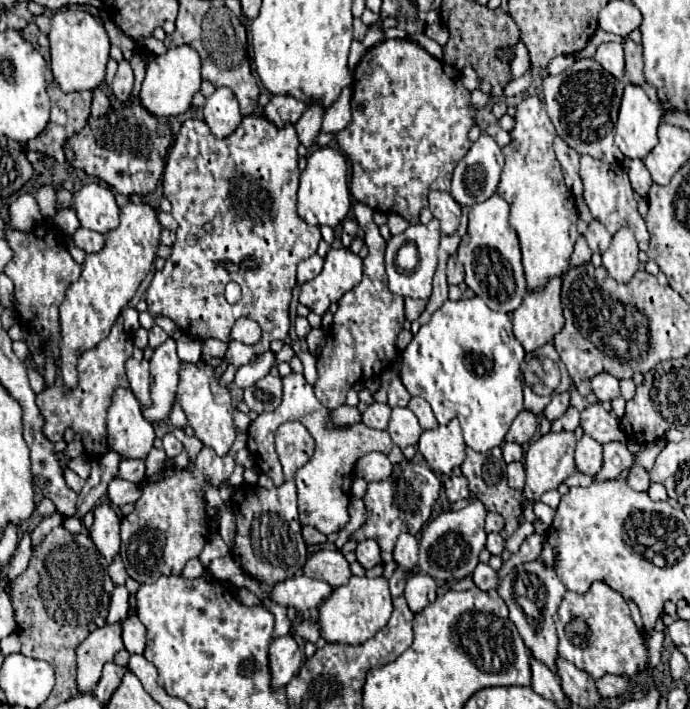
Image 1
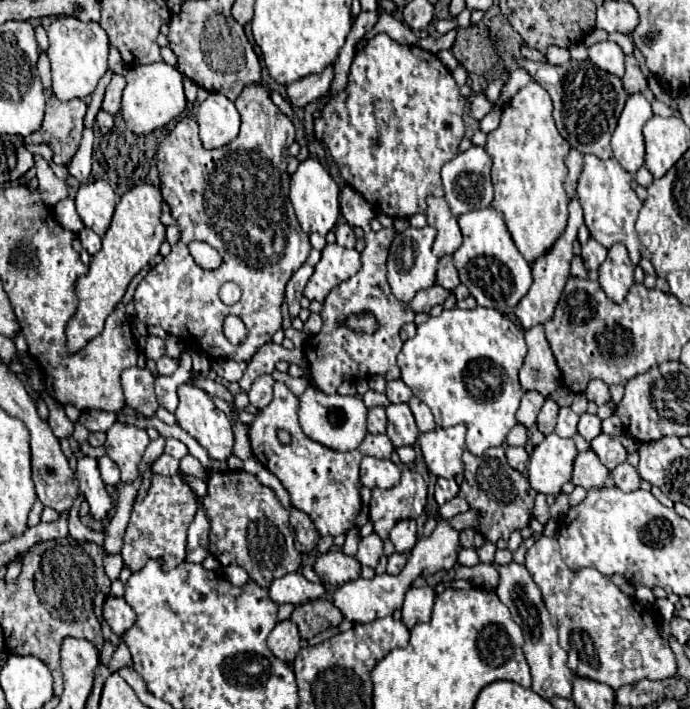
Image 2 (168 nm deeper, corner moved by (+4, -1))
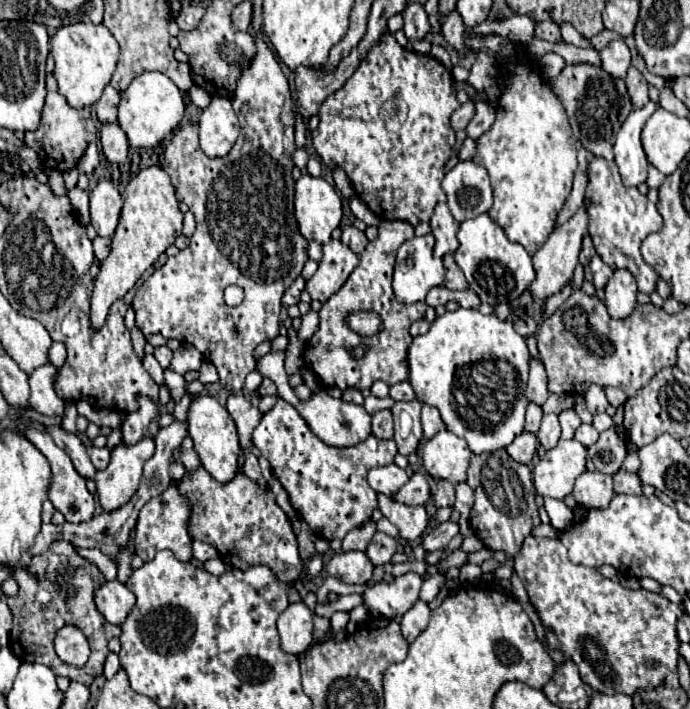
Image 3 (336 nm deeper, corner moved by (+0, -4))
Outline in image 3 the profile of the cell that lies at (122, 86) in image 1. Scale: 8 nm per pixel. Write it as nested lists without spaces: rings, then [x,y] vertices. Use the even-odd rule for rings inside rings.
[[[108,85],[104,89],[104,95],[96,103],[96,115],[100,123],[116,123],[118,121],[118,103],[120,103],[120,93]]]

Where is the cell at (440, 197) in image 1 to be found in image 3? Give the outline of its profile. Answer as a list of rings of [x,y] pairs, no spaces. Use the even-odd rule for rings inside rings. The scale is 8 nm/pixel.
[[[446,203],[436,205],[434,215],[430,219],[430,227],[432,227],[432,235],[436,237],[436,245],[434,245],[436,257],[444,257],[446,253],[454,253],[458,249],[456,233],[458,233],[460,223],[452,217]]]

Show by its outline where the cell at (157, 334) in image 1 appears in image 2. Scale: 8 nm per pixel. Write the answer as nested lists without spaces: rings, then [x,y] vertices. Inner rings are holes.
[[[148,336],[148,342],[146,342],[146,350],[144,350],[146,358],[150,360],[160,360],[164,354],[166,354],[166,348],[164,348],[164,340],[158,338],[158,336]]]

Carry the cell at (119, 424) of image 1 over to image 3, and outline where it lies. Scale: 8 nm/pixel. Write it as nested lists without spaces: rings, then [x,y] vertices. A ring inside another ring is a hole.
[[[144,437],[134,445],[122,441],[112,449],[108,467],[104,471],[98,471],[94,479],[104,511],[116,511],[130,501],[138,489],[142,465],[150,455],[154,455],[154,441],[150,437]]]

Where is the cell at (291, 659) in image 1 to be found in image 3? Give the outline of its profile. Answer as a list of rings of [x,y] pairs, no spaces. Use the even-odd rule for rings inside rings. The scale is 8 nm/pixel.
[[[300,601],[288,605],[278,619],[278,635],[282,651],[300,655],[312,643],[312,611]]]

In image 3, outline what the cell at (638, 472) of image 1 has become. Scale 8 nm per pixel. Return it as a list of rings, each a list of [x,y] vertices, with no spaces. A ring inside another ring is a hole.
[[[618,471],[614,475],[614,491],[616,493],[626,493],[626,495],[640,495],[642,493],[640,477],[636,473]]]

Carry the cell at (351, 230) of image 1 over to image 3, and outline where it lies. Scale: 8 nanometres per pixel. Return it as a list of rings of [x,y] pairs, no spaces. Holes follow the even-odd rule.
[[[342,227],[342,243],[348,245],[354,253],[362,253],[366,247],[366,235],[356,227]]]

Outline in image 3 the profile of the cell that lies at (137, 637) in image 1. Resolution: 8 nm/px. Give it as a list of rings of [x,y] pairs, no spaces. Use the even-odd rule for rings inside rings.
[[[106,581],[94,595],[98,611],[104,615],[106,621],[114,625],[122,625],[128,613],[134,609],[136,597],[126,589],[126,585],[118,581]]]

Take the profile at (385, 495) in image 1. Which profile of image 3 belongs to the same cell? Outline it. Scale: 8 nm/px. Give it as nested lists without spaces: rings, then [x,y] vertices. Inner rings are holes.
[[[414,473],[408,479],[408,483],[392,499],[400,501],[404,505],[414,505],[414,507],[420,505],[420,507],[424,507],[428,503],[428,499],[430,499],[430,487],[428,487],[426,477],[420,475],[420,473]]]

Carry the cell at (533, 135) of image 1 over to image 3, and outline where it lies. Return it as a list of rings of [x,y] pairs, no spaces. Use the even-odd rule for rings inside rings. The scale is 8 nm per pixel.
[[[512,59],[506,63],[506,71],[510,73],[510,85],[504,89],[498,101],[494,125],[478,139],[478,151],[474,161],[488,169],[492,181],[494,205],[490,207],[488,215],[504,229],[510,241],[520,243],[530,255],[534,255],[534,251],[538,251],[538,247],[542,247],[542,243],[554,231],[554,219],[558,217],[558,211],[564,207],[564,201],[570,195],[572,177],[578,167],[576,139],[570,131],[562,103],[552,93],[548,83],[542,79],[540,69],[534,69],[534,65],[530,63],[522,65],[516,59]]]

